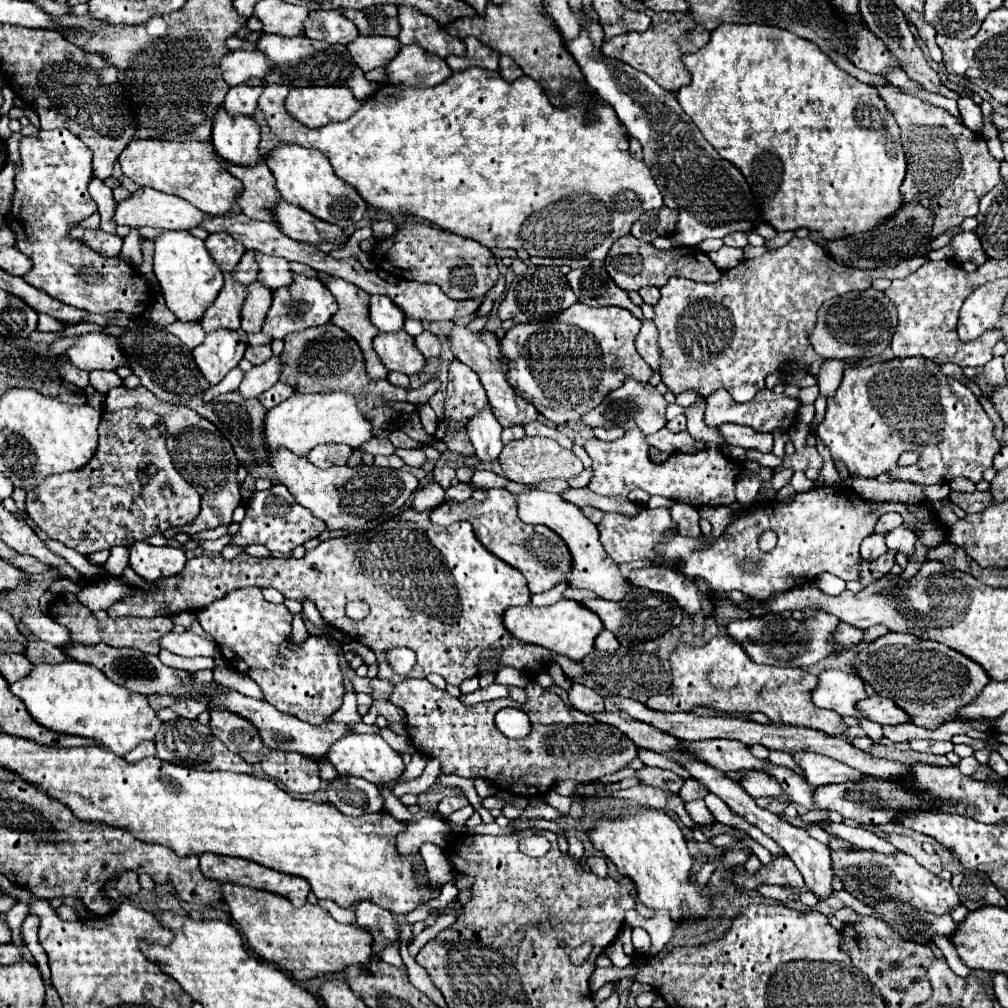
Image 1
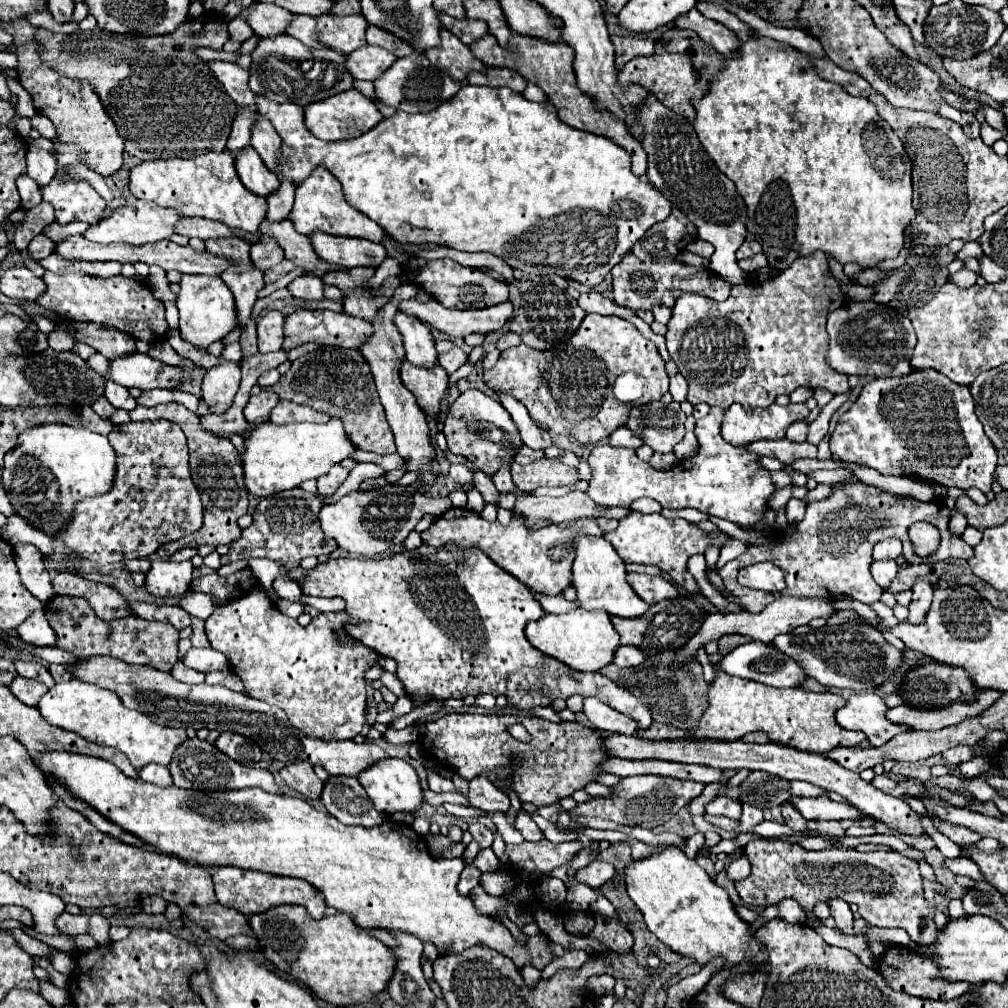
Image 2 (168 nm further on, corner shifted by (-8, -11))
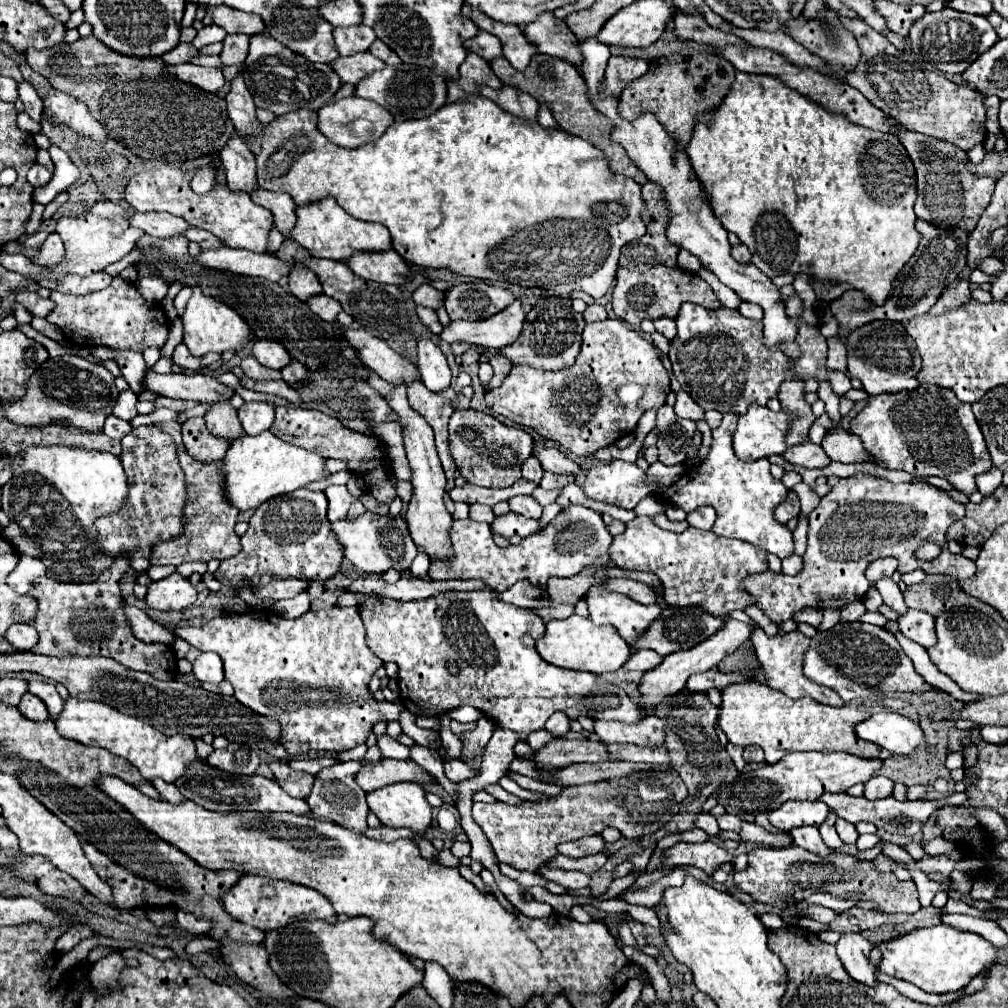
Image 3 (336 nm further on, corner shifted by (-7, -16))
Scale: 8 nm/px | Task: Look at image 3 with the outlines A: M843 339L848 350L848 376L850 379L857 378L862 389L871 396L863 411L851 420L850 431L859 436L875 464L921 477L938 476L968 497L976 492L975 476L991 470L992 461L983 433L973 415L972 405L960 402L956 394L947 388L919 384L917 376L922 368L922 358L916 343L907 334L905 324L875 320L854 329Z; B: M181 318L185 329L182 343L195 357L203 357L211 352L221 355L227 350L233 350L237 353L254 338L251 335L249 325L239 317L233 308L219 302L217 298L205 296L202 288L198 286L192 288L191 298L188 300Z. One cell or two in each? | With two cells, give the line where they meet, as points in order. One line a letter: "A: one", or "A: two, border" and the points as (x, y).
A: two, border (919, 384), (911, 390), (884, 392), (871, 396)
B: one

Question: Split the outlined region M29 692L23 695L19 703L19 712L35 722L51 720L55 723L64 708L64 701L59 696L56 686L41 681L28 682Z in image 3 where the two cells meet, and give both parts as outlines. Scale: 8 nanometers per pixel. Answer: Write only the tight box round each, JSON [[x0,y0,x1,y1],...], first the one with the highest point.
[[28,681,64,723],[18,692,50,722]]

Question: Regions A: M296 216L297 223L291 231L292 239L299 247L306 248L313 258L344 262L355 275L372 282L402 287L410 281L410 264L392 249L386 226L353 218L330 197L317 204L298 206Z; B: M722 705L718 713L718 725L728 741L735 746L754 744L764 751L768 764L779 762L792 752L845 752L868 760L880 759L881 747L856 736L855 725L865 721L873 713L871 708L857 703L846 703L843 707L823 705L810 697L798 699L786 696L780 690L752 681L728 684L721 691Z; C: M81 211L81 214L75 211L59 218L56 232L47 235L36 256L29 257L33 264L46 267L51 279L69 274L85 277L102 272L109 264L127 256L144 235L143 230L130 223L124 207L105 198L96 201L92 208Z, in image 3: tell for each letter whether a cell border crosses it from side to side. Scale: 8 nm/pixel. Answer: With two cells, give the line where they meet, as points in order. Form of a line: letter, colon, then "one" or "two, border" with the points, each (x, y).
A: two, border (391, 249), (376, 252), (355, 251), (344, 263)
B: one
C: two, border (55, 233), (63, 242), (63, 255), (53, 266), (47, 268)

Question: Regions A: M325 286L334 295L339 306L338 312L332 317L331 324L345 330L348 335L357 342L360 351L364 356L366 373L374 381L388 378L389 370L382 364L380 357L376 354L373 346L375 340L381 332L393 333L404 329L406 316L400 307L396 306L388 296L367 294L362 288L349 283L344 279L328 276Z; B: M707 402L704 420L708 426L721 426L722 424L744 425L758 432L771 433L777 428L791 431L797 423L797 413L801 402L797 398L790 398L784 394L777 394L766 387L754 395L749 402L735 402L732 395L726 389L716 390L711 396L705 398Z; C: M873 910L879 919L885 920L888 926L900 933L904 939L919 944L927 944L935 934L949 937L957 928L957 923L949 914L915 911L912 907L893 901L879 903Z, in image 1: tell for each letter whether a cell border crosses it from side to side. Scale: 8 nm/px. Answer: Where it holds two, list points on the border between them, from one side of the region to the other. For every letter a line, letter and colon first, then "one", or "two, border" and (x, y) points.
A: two, border (371, 296), (369, 298), (369, 319), (381, 331)
B: one
C: one

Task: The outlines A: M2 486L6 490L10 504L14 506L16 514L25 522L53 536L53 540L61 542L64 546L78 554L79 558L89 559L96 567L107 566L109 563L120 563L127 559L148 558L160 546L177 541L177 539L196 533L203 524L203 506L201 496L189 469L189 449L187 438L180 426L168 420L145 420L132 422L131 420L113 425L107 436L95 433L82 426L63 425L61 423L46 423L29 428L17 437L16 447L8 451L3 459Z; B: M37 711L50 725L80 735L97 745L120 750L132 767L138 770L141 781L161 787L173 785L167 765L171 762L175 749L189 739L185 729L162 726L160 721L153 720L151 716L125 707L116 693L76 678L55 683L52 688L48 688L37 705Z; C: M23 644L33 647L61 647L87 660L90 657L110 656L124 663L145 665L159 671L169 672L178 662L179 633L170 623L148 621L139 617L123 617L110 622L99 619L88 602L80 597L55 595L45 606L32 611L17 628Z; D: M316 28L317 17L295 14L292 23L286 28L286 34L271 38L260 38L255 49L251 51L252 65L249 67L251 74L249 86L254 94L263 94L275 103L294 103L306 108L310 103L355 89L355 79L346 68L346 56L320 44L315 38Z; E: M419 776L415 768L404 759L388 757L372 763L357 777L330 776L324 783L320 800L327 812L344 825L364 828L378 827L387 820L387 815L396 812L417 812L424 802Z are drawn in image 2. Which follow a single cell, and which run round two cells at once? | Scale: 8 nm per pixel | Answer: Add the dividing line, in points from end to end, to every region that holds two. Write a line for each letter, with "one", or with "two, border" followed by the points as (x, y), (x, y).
A: two, border (107, 436), (116, 457), (111, 486), (102, 494), (77, 501), (65, 523), (52, 535)
B: two, border (166, 766), (157, 762), (150, 762), (138, 770)
C: two, border (43, 607), (45, 619), (55, 633), (56, 645)
D: two, border (286, 34), (294, 36), (311, 48), (324, 48)
E: two, border (357, 777), (359, 784), (364, 789), (372, 805), (377, 810), (387, 814)

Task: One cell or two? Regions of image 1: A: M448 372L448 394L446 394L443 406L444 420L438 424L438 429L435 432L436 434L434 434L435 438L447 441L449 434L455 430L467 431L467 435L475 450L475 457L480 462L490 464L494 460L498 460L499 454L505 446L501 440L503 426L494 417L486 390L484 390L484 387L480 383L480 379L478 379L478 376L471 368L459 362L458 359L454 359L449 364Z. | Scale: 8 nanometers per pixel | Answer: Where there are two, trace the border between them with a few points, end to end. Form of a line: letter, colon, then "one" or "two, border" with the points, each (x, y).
A: two, border (488, 405), (481, 409), (467, 423), (467, 430)

